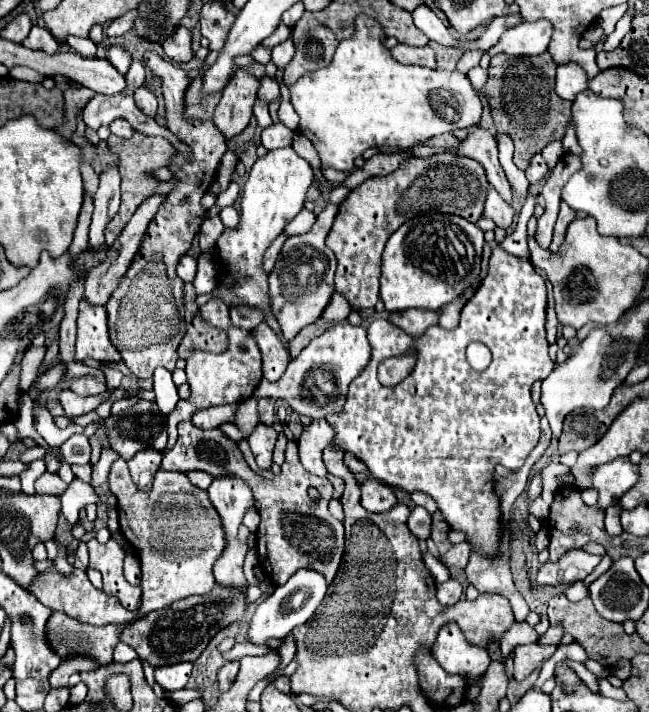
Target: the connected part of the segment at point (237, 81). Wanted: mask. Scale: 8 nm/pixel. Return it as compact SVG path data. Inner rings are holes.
M237 69L237 73L223 89L223 97L213 113L213 123L227 139L239 135L249 125L257 89L259 81L243 69Z

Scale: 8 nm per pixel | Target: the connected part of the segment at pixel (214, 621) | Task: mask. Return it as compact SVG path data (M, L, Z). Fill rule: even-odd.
M215 583L215 587L207 595L193 595L175 601L173 605L153 611L147 617L141 617L131 625L131 629L125 629L121 635L121 641L131 645L139 659L149 661L153 667L161 665L173 665L173 663L183 663L183 661L195 661L213 635L217 631L237 623L247 607L247 593L233 589L233 587L223 587Z

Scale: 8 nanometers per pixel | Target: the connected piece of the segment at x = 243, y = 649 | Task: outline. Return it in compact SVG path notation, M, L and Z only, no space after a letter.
M238 641L231 650L222 653L222 656L226 661L240 661L246 655L266 655L270 650L271 649L265 645L256 646L250 642Z

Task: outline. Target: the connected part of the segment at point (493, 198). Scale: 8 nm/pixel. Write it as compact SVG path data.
M491 187L491 189L489 189L489 195L487 195L487 201L485 201L483 217L493 219L493 221L497 223L497 227L507 229L507 227L513 223L515 209L513 209L507 201L503 201L503 197Z

